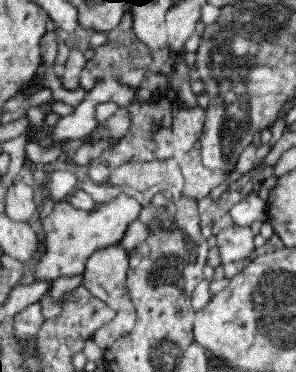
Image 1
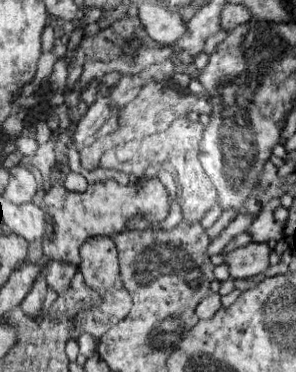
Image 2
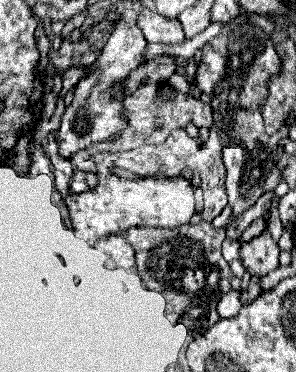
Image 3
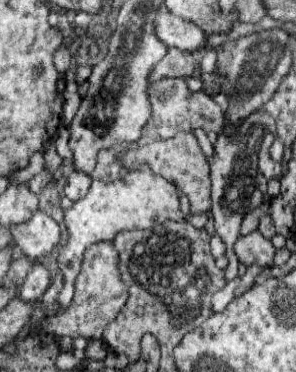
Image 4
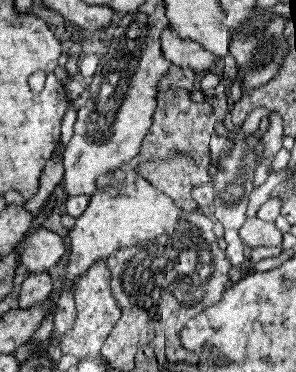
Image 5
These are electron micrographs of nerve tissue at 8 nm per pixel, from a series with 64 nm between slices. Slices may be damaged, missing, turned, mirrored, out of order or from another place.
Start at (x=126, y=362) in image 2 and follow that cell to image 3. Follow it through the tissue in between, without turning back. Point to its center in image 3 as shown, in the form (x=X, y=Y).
(x=185, y=267)

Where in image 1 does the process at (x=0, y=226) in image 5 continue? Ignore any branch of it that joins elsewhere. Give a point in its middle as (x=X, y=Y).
(x=20, y=202)

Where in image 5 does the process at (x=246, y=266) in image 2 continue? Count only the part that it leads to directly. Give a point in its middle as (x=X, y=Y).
(x=256, y=233)

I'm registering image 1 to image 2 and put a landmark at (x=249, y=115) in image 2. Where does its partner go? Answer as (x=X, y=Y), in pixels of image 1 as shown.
(x=247, y=96)

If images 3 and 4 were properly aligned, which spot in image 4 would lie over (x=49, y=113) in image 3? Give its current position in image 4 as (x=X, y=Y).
(x=65, y=111)

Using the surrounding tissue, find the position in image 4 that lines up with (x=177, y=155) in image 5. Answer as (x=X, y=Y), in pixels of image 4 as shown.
(x=180, y=141)

